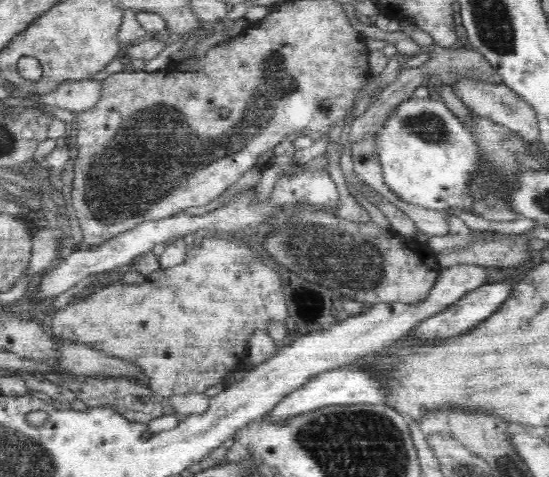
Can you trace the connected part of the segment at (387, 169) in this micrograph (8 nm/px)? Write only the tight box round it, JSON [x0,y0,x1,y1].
[374,94,481,211]

